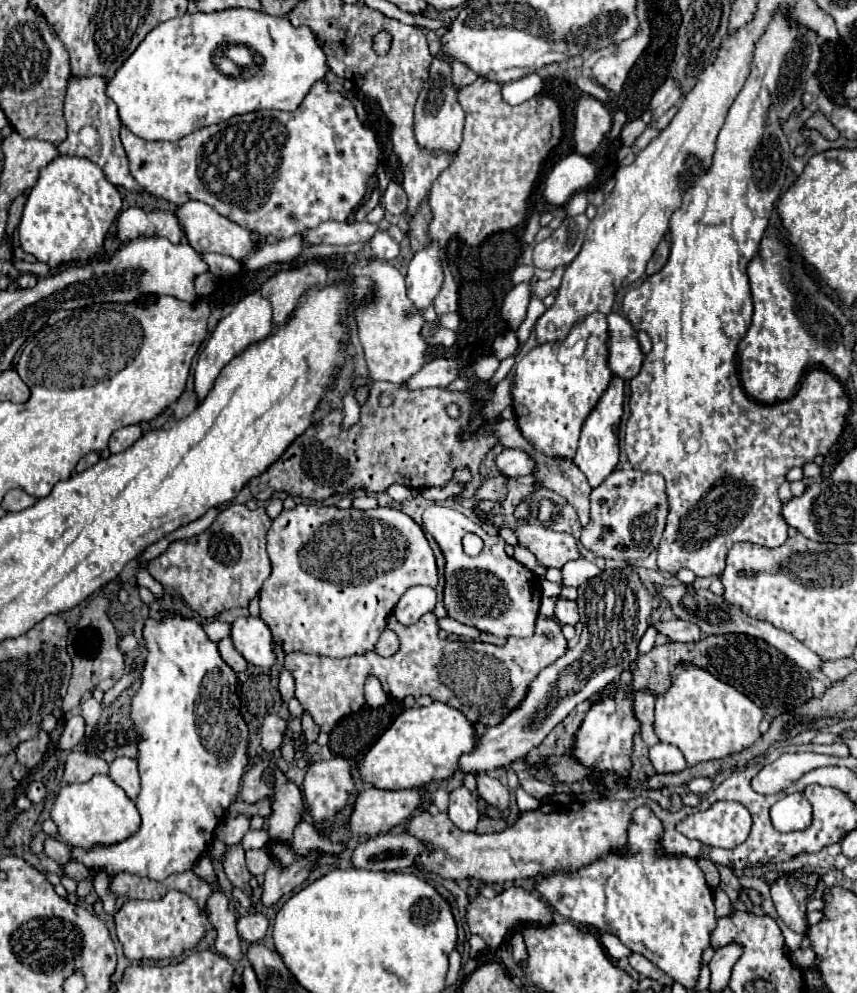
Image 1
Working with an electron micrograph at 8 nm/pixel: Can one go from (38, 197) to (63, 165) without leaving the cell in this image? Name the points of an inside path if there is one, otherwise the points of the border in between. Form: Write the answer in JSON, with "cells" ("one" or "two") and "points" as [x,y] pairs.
{"cells":"one","points":[[43,183]]}

